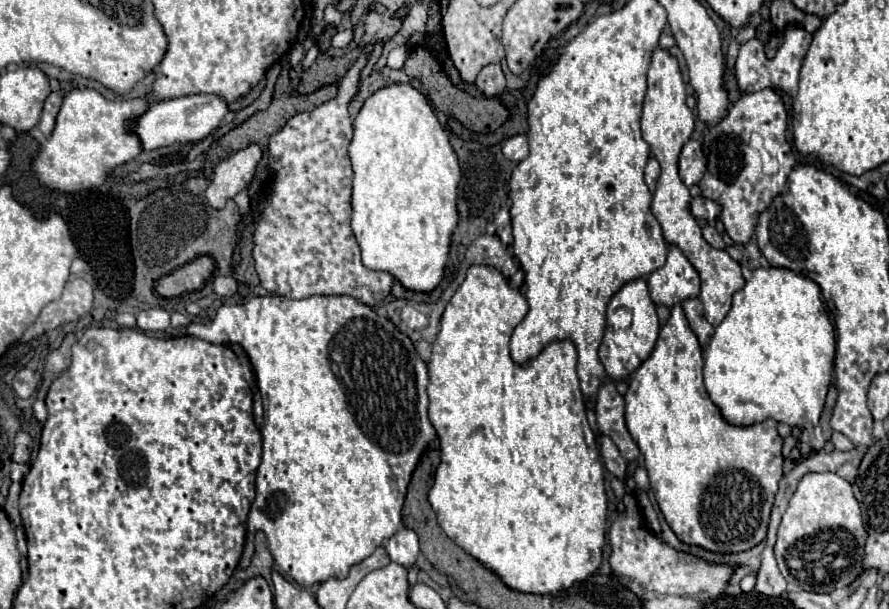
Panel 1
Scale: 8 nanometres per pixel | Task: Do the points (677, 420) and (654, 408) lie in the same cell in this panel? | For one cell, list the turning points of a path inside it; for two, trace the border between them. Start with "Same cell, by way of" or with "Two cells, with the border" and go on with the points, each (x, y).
Same cell, by way of (664, 416)

